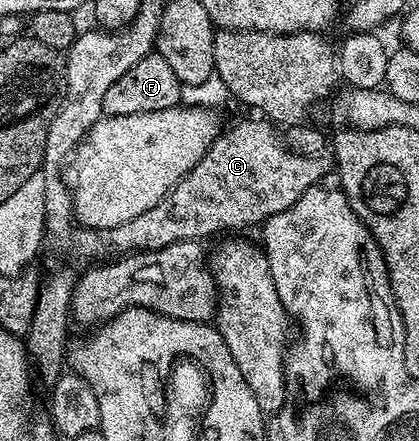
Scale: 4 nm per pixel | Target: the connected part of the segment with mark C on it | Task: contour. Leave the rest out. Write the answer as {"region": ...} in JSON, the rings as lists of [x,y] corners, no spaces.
{"region":[[[268,119],[237,120],[217,135],[215,142],[199,158],[199,162],[176,186],[165,195],[151,210],[110,228],[78,227],[71,237],[73,252],[85,262],[104,262],[118,256],[128,256],[130,252],[158,252],[184,240],[204,241],[212,232],[221,232],[224,228],[249,228],[252,224],[264,225],[270,216],[279,214],[284,208],[295,206],[308,188],[320,185],[321,180],[331,172],[331,164],[324,155],[315,158],[303,158],[286,149],[284,139],[278,129]]]}

